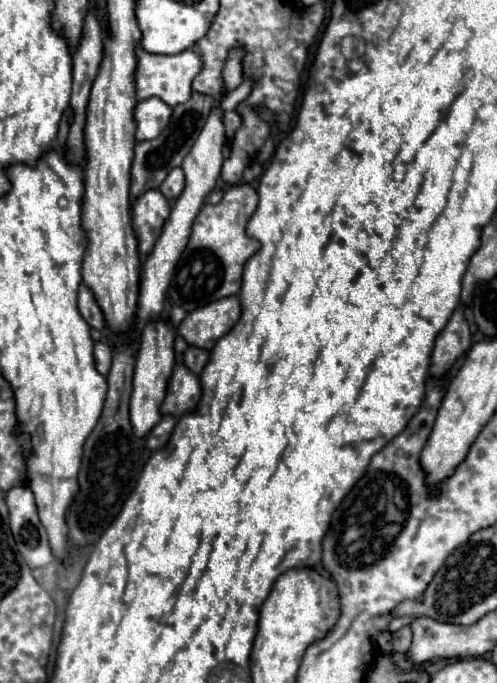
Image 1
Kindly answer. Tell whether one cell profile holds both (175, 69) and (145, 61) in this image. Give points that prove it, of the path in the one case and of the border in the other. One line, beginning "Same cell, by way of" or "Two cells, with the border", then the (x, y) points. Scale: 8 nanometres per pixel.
Same cell, by way of (160, 68)

